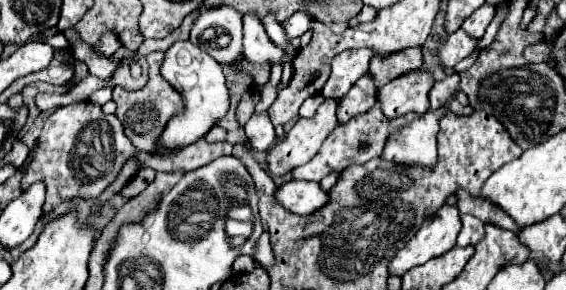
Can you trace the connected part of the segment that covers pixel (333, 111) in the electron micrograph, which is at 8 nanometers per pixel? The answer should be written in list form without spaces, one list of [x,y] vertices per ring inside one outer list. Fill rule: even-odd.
[[[325,100],[317,108],[315,116],[299,118],[295,122],[285,140],[269,150],[267,160],[271,174],[283,176],[289,170],[309,162],[321,150],[323,140],[337,126],[337,104],[341,104],[341,100]]]

